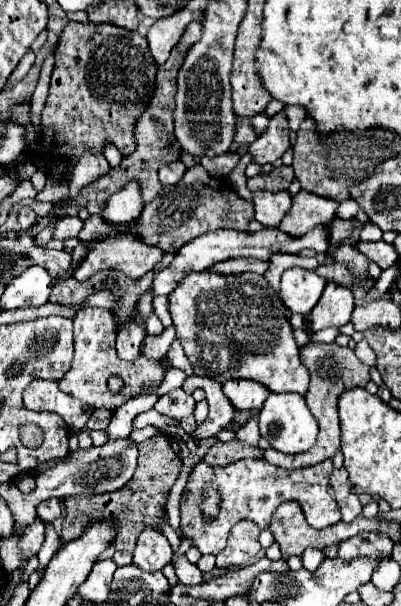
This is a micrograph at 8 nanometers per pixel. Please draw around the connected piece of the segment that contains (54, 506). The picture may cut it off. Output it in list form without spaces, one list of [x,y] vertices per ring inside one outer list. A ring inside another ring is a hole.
[[[47,499],[37,507],[37,517],[41,521],[55,521],[61,515],[61,501],[59,499]]]

